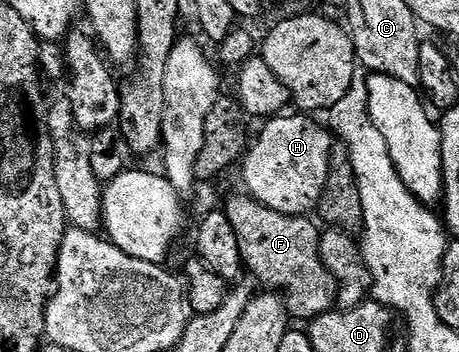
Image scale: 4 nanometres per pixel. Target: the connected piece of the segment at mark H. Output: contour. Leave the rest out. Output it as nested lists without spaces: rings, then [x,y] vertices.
[[[282,113],[270,118],[264,124],[261,136],[246,150],[243,156],[245,163],[245,187],[244,190],[263,205],[275,209],[284,215],[308,216],[316,208],[321,199],[323,189],[327,185],[327,173],[329,172],[329,157],[335,150],[335,139],[324,126],[316,123],[316,118],[305,113],[289,115]]]

